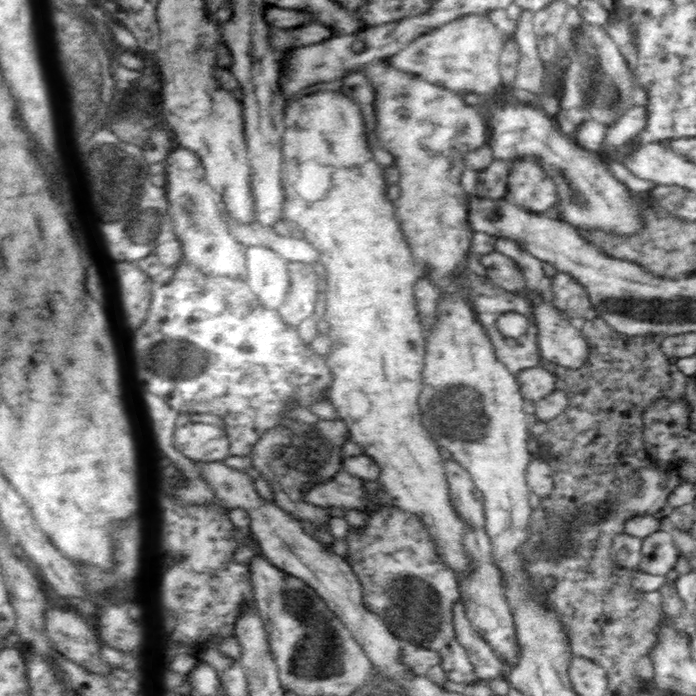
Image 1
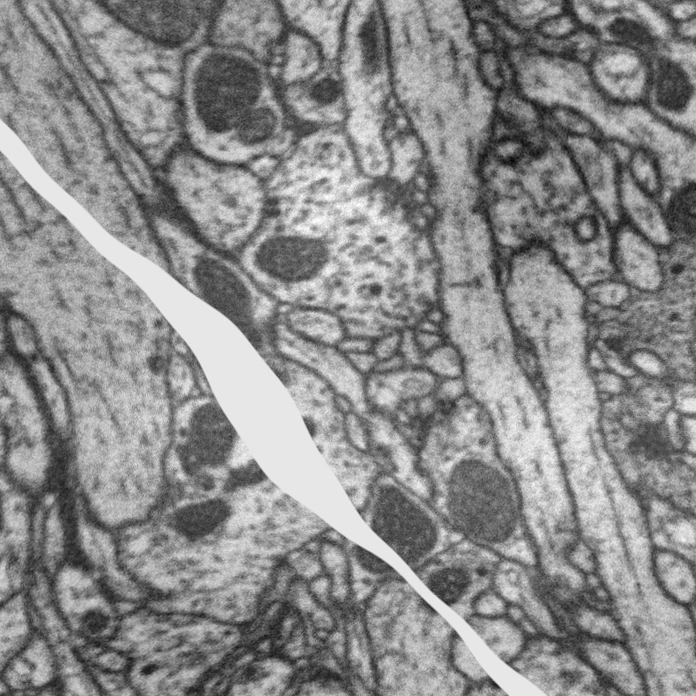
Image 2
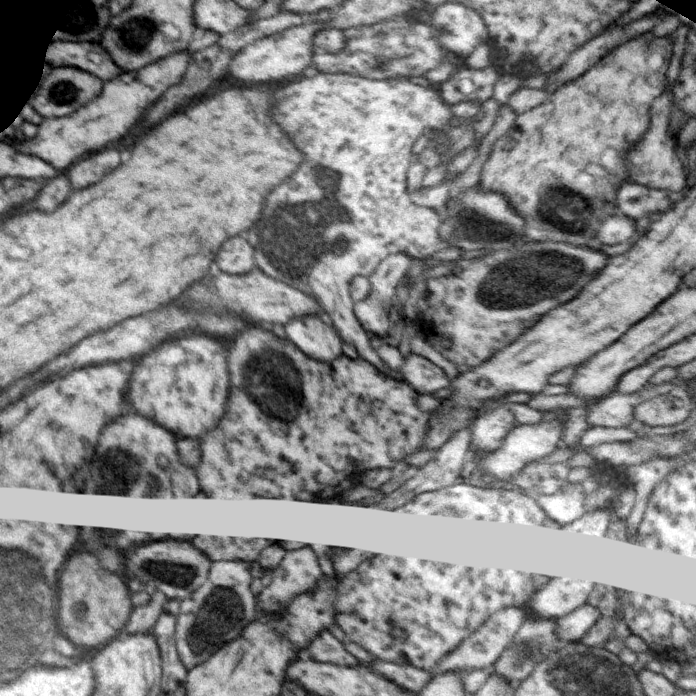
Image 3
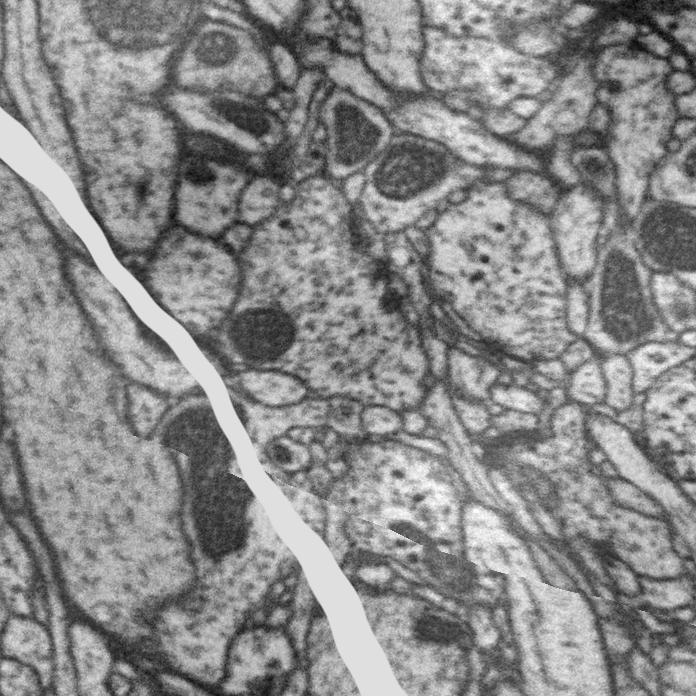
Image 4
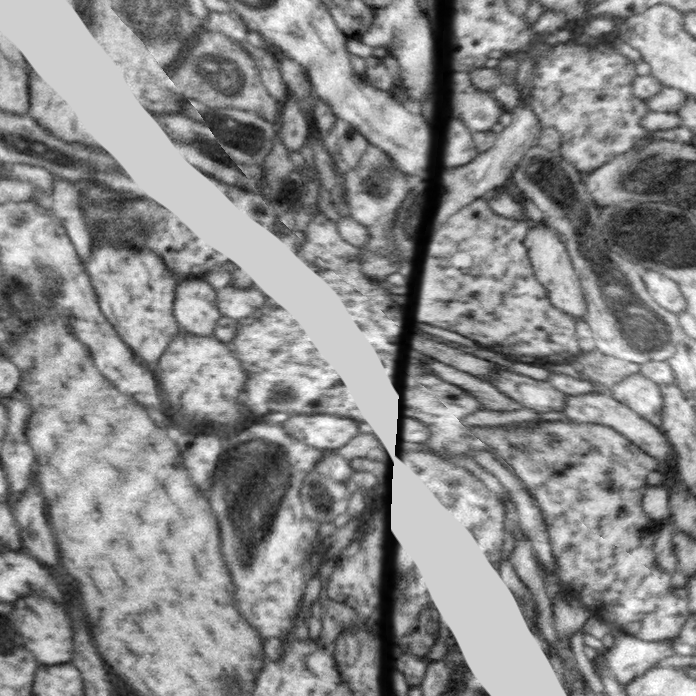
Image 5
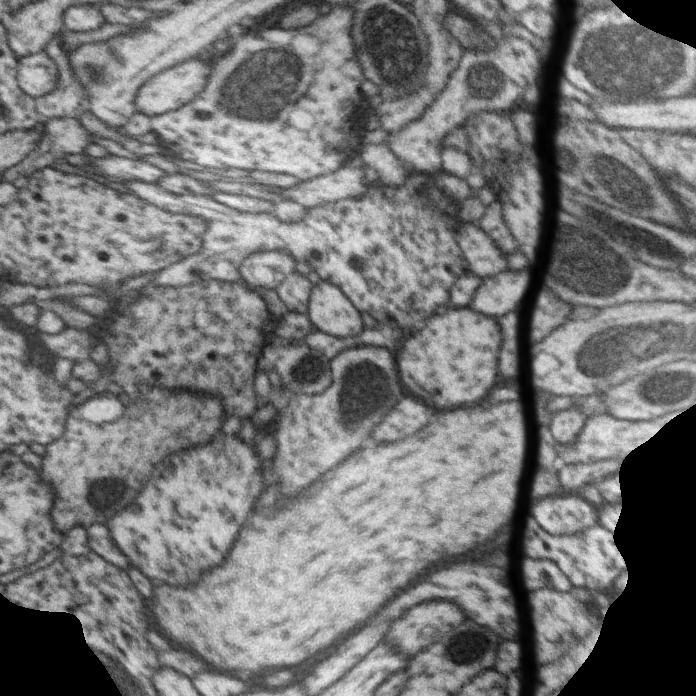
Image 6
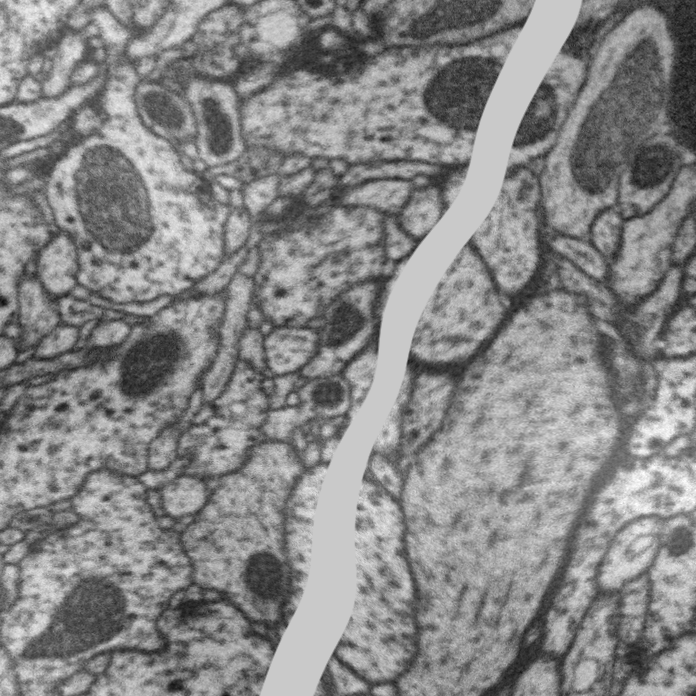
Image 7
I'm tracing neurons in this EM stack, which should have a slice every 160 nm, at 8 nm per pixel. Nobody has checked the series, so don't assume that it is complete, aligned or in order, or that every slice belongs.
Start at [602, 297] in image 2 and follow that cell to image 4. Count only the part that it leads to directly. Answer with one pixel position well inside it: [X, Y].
[587, 387]

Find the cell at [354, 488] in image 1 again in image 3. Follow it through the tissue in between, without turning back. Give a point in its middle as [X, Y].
[374, 316]

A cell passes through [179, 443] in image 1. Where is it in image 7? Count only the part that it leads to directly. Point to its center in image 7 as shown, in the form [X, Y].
[287, 350]

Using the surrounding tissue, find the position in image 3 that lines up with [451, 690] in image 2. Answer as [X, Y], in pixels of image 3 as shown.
[639, 101]

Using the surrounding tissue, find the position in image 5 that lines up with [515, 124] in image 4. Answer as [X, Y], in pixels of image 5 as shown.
[477, 158]

